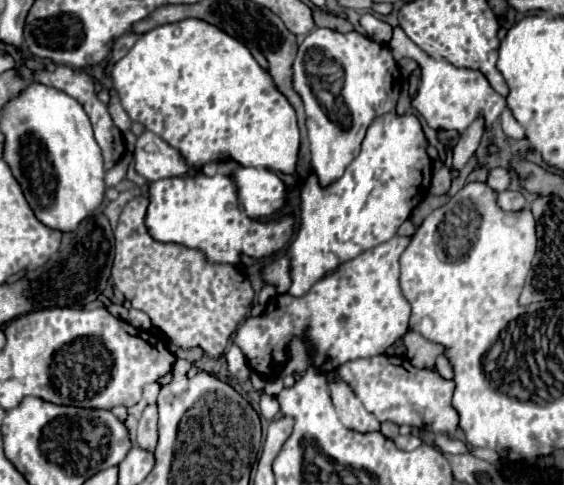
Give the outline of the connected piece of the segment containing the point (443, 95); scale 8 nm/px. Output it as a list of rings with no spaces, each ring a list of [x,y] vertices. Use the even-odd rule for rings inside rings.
[[[402,28],[394,30],[394,36],[388,46],[396,61],[407,57],[418,62],[422,74],[420,74],[420,88],[418,88],[416,98],[412,100],[412,106],[418,110],[420,116],[426,118],[426,122],[432,130],[436,130],[436,132],[454,130],[454,132],[458,132],[458,136],[462,136],[466,132],[466,126],[470,126],[476,118],[484,118],[484,126],[486,126],[486,130],[490,130],[494,126],[494,122],[500,118],[502,110],[506,108],[506,98],[490,88],[490,84],[482,76],[482,72],[456,68],[442,58],[430,58],[402,32]]]

